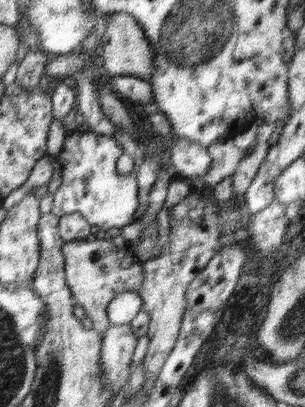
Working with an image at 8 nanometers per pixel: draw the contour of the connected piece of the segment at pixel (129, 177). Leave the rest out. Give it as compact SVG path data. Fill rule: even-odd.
M72 131L64 138L57 162L62 169L62 183L53 194L51 214L60 218L79 213L92 226L100 230L122 229L134 222L140 201L138 201L137 171L124 175L116 171L116 162L123 154L122 148L113 137L106 137L93 131Z

